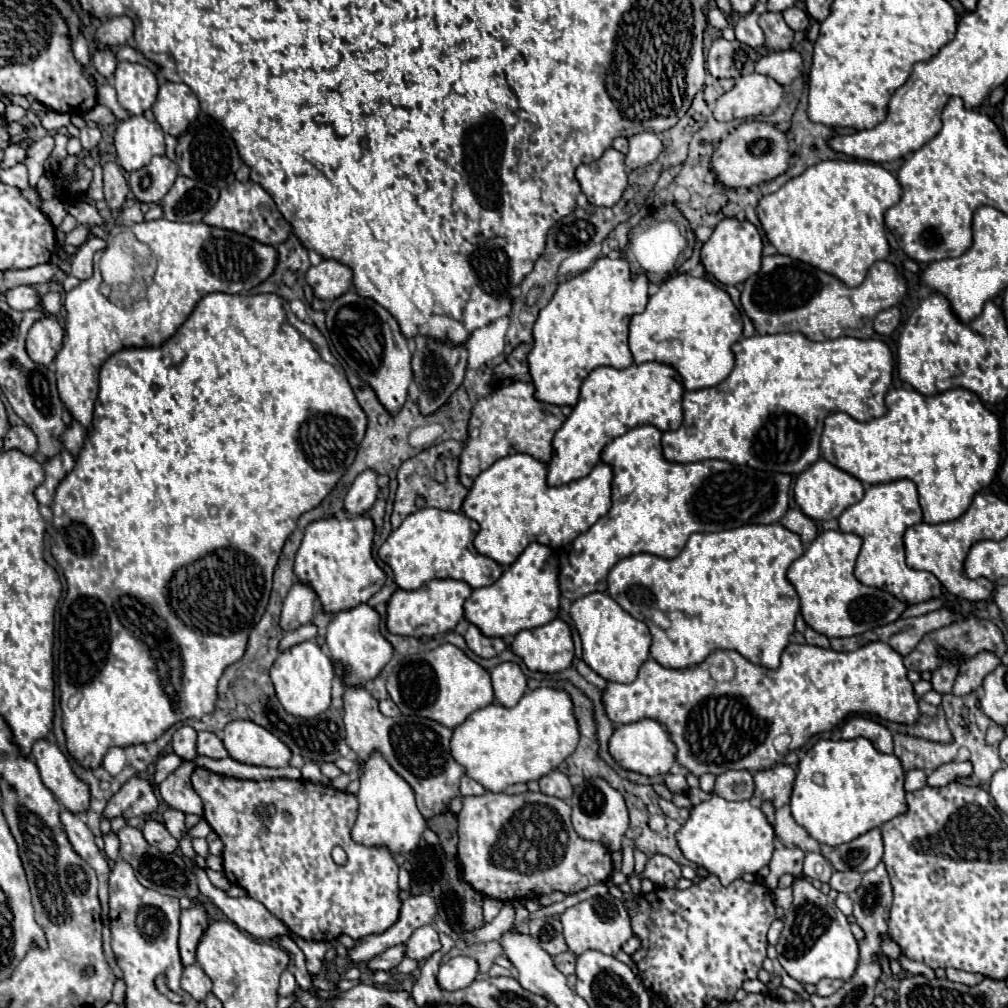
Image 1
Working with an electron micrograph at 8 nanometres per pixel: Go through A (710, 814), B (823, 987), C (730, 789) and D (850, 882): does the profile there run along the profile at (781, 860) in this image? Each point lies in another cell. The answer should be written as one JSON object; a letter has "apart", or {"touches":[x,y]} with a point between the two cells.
{"A":{"touches":[771,855]},"B":"apart","C":"apart","D":"apart"}

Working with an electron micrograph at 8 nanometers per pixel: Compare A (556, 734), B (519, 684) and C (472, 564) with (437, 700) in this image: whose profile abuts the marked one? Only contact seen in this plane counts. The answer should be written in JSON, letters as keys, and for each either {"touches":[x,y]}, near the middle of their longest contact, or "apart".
{"A":{"touches":[472,712]},"B":{"touches":[492,685]},"C":"apart"}

